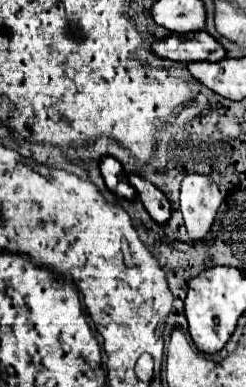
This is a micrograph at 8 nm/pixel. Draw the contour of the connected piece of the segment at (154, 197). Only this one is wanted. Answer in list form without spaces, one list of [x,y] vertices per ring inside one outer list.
[[[131,174],[131,176],[129,176],[129,182],[135,186],[137,196],[139,196],[139,200],[143,202],[145,210],[149,212],[149,216],[151,216],[157,224],[165,224],[165,222],[171,218],[171,204],[169,204],[169,200],[165,198],[165,194],[163,194],[159,188],[155,188],[151,182],[143,180],[143,178],[137,176],[137,174]]]

